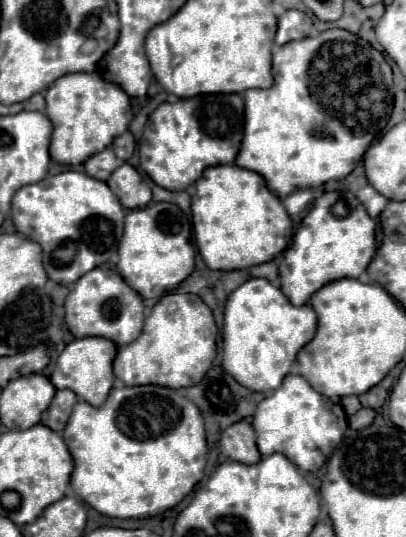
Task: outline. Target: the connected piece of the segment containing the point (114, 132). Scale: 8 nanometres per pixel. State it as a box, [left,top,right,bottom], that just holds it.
[45,73,133,165]

